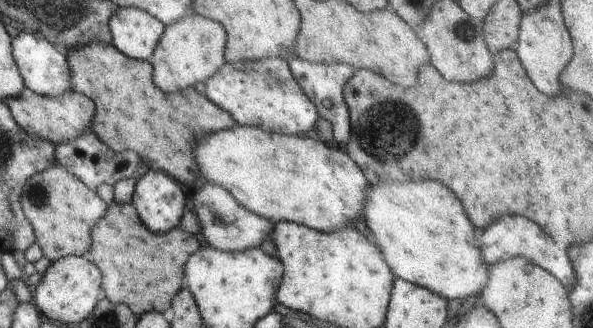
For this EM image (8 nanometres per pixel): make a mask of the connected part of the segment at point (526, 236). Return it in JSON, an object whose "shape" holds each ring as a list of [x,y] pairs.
{"shape":[[[504,215],[504,217],[496,219],[494,223],[490,223],[480,233],[478,245],[480,245],[480,251],[482,251],[482,259],[488,265],[494,265],[494,263],[498,263],[502,259],[510,259],[514,255],[522,255],[522,257],[528,257],[532,263],[540,265],[542,269],[550,271],[566,287],[566,291],[572,291],[574,285],[576,285],[576,273],[572,269],[572,263],[570,263],[566,251],[560,249],[550,239],[550,235],[546,235],[534,221],[530,221],[526,217],[520,217],[520,215]]]}

